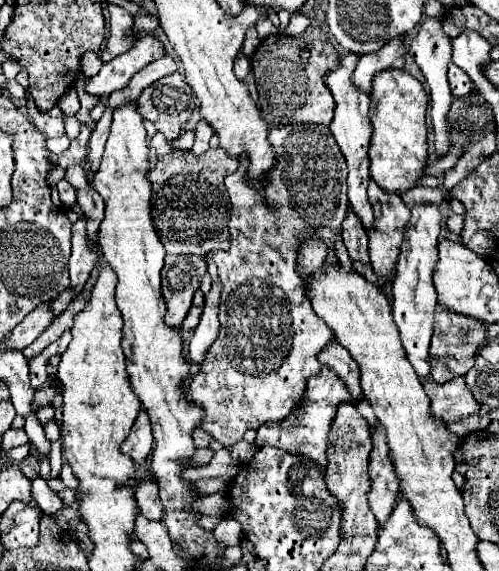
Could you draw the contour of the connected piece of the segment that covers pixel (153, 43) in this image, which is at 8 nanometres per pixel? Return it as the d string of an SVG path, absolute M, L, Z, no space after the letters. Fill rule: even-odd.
M151 33L141 35L127 53L117 55L115 59L103 63L99 75L89 79L87 91L101 97L111 95L113 91L125 87L127 81L133 77L133 73L137 73L151 61L163 57L163 53L165 53L165 47L155 35Z

